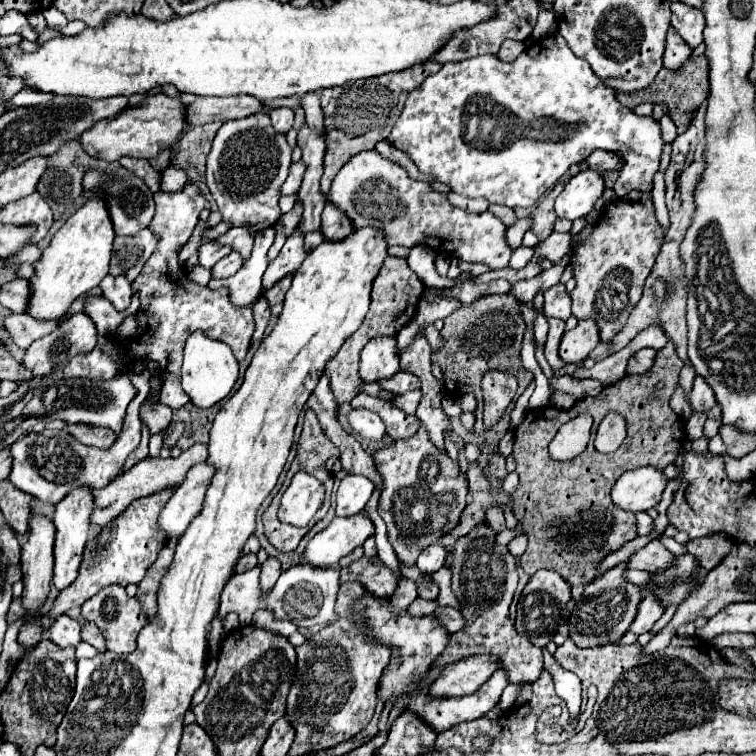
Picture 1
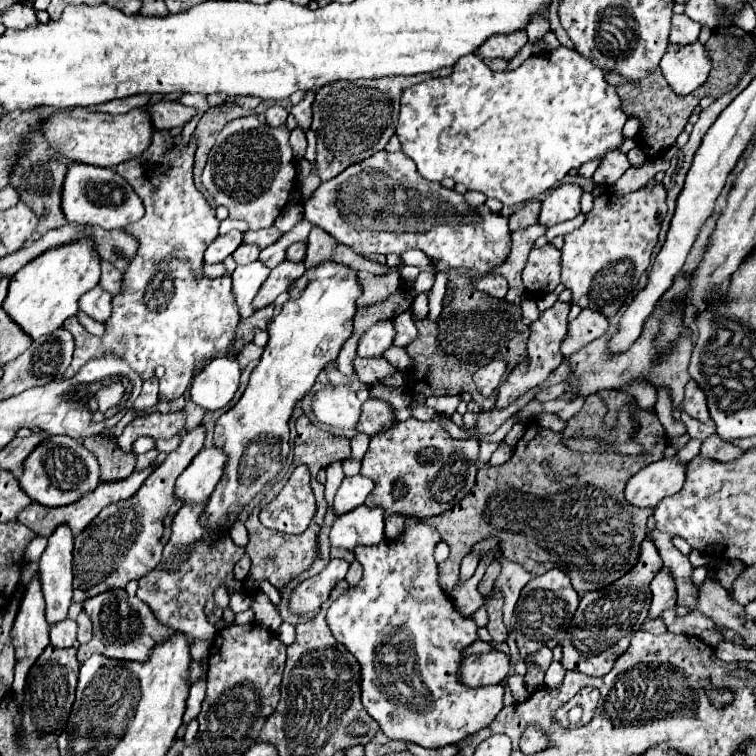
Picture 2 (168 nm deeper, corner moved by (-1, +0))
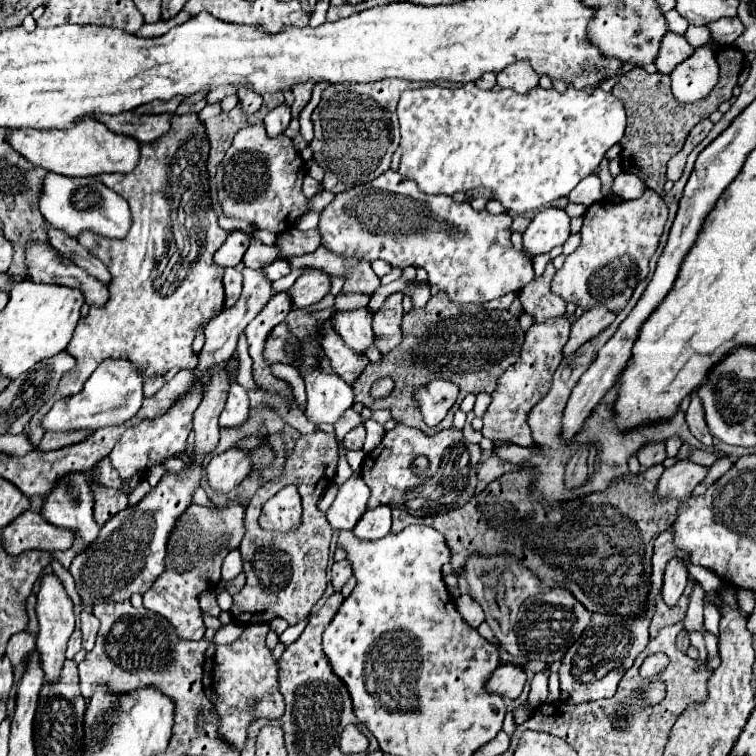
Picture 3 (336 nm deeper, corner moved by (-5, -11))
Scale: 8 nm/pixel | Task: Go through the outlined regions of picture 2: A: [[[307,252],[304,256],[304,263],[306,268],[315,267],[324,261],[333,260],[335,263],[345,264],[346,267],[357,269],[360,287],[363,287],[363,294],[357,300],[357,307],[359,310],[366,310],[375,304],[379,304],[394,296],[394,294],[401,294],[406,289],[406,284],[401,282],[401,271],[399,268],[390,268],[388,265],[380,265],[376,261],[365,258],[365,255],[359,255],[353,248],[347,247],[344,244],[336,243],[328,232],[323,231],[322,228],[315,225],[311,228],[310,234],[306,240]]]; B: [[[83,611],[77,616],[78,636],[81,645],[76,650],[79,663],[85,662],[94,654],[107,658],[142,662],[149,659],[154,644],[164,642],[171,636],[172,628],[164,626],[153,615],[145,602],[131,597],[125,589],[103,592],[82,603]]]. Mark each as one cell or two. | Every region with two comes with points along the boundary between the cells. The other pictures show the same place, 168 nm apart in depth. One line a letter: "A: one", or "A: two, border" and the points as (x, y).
A: two, border (393, 268), (380, 274), (359, 272)
B: two, border (83, 611), (88, 615), (91, 623), (91, 636), (89, 641), (81, 645)

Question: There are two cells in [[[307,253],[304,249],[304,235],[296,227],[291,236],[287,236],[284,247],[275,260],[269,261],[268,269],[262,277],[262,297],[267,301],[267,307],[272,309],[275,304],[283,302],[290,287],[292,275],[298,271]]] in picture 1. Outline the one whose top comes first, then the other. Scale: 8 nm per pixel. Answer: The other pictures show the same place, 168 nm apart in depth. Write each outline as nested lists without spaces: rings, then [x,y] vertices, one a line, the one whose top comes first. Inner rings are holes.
[[[296,227],[292,235],[287,236],[284,247],[280,249],[275,260],[269,261],[268,269],[264,272],[261,280],[263,291],[270,291],[270,288],[274,287],[279,280],[298,271],[306,256],[304,235]]]
[[[292,275],[286,276],[286,278],[282,278],[282,280],[279,280],[274,287],[270,288],[270,291],[265,291],[263,293],[262,297],[264,297],[265,301],[267,301],[267,307],[269,307],[269,309],[272,309],[275,304],[283,302],[291,281]]]

